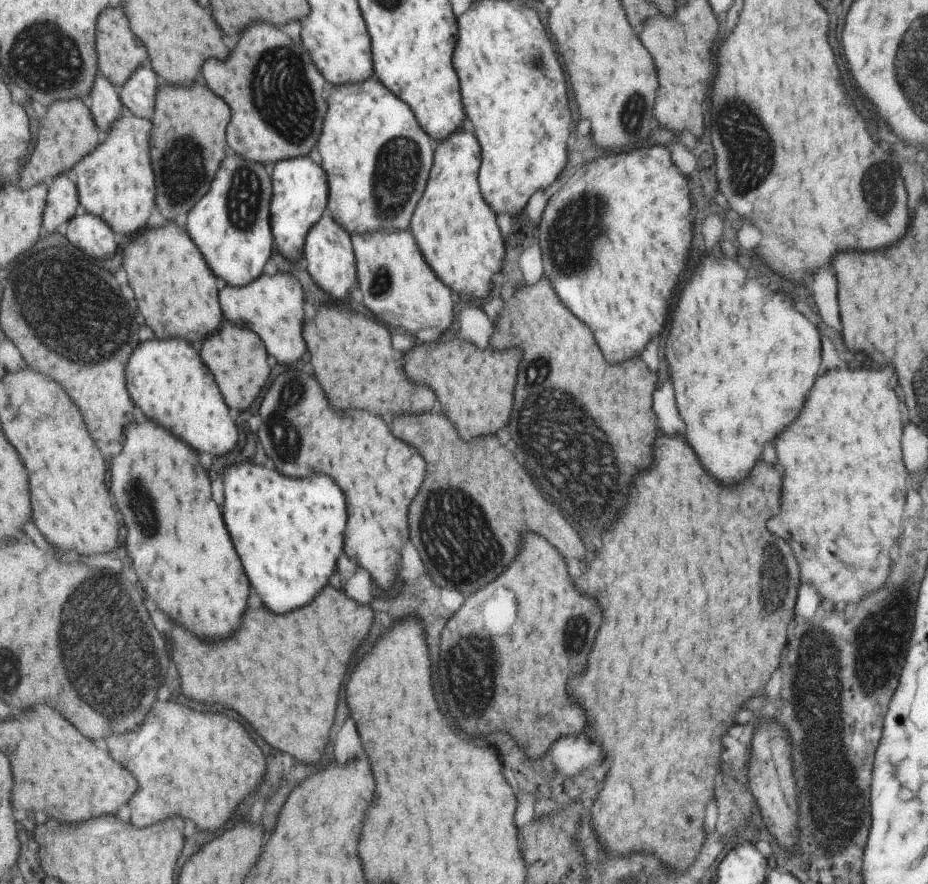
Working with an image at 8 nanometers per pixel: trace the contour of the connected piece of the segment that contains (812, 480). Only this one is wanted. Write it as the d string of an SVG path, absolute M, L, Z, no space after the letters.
M892 368L826 372L822 378L816 378L816 386L812 386L804 414L800 414L800 418L780 434L780 442L776 442L778 466L784 466L786 470L782 502L784 526L776 526L772 520L772 532L796 550L804 582L812 584L818 590L818 596L822 600L830 600L834 606L854 606L886 584L892 562L890 546L902 536L902 510L908 492L908 476L900 448L900 402L890 388L890 378Z

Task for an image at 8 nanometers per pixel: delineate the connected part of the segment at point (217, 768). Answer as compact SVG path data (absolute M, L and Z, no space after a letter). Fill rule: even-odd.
M176 706L176 710L172 714L168 712L168 716L150 714L148 722L140 732L136 731L136 734L126 734L126 736L114 734L108 742L110 742L112 754L116 754L116 760L124 762L124 766L128 766L128 770L132 770L131 773L139 779L140 790L131 800L130 808L131 822L142 830L164 822L166 818L182 816L198 822L200 830L218 832L220 828L226 826L226 822L234 818L240 804L260 788L268 772L268 760L264 750L256 744L256 740L252 738L252 734L242 722L226 714L196 712L188 706Z

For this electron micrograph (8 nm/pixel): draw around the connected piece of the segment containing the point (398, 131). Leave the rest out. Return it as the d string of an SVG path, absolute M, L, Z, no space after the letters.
M376 76L364 81L363 83L354 83L351 85L336 85L329 93L331 109L327 114L327 121L321 138L320 152L323 158L322 166L330 175L331 186L331 202L328 208L329 212L338 220L338 222L353 235L365 235L366 233L381 232L384 234L396 233L398 230L406 230L410 226L410 218L414 214L414 208L418 204L418 200L422 198L422 192L426 188L426 180L428 180L428 172L432 168L432 156L434 156L434 146L438 142L430 140L429 134L422 130L416 114L413 110L394 92L389 91L387 87L380 82Z

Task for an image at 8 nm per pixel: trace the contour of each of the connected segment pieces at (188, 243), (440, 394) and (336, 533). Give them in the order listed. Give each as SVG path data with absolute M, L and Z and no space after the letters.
M168 224L162 230L146 232L138 242L134 242L126 252L126 270L130 274L132 286L136 286L136 296L140 298L140 308L148 318L148 326L156 330L158 338L188 338L190 342L206 342L212 334L222 328L224 312L220 304L220 286L218 278L212 272L210 263L190 238L186 230L178 224Z
M452 340L452 342L436 344L436 346L430 346L430 344L424 344L420 348L414 346L408 354L404 370L411 383L428 386L436 394L440 408L446 412L446 418L450 418L452 424L456 422L454 426L460 438L468 442L480 434L496 434L498 430L506 426L512 412L514 384L516 384L516 372L522 360L522 352L520 350L500 352L500 362L498 362L496 358L498 354L490 354L488 349L476 350L476 346L468 342L466 346L462 344L464 344L462 340Z
M242 464L230 468L226 474L226 498L228 526L232 526L232 534L236 534L236 546L240 546L248 576L252 578L254 588L260 590L266 606L278 614L286 614L314 602L338 572L338 562L346 548L348 502L338 482L330 476L294 480L278 470Z

